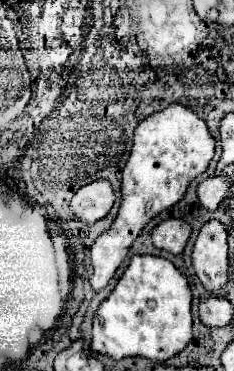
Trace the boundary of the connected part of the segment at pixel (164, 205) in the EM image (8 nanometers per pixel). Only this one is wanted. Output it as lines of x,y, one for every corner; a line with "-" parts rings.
171,104
161,112
151,114
135,128
133,150
123,170
121,184
121,208
113,226
101,234
91,246
93,276
91,286
95,292
103,290
113,278
115,270
127,258
127,252
149,220
159,216
163,210
173,208
187,192
189,184
201,176
215,154
215,138
207,124
183,104

